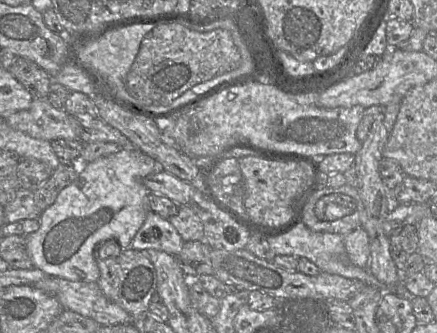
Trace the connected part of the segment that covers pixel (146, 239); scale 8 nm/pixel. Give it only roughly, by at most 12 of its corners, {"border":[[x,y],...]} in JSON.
{"border":[[148,211],[131,248],[176,256],[184,243],[169,219]]}

